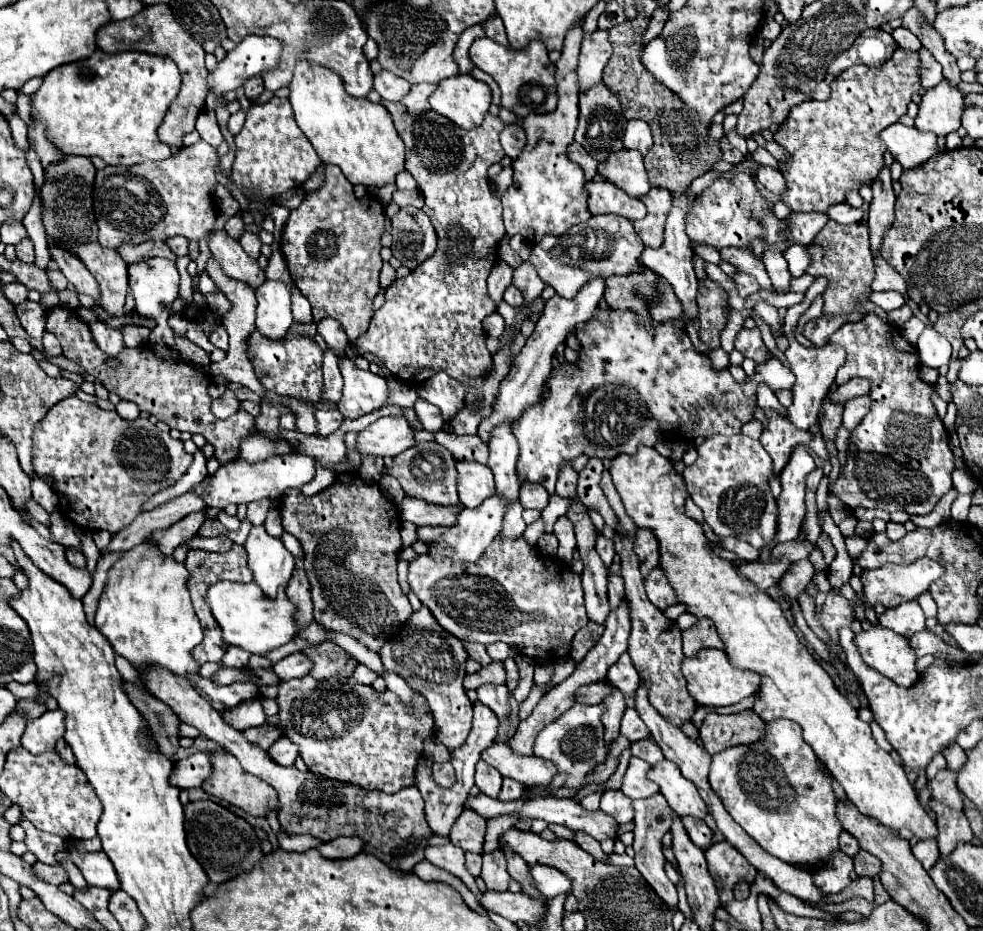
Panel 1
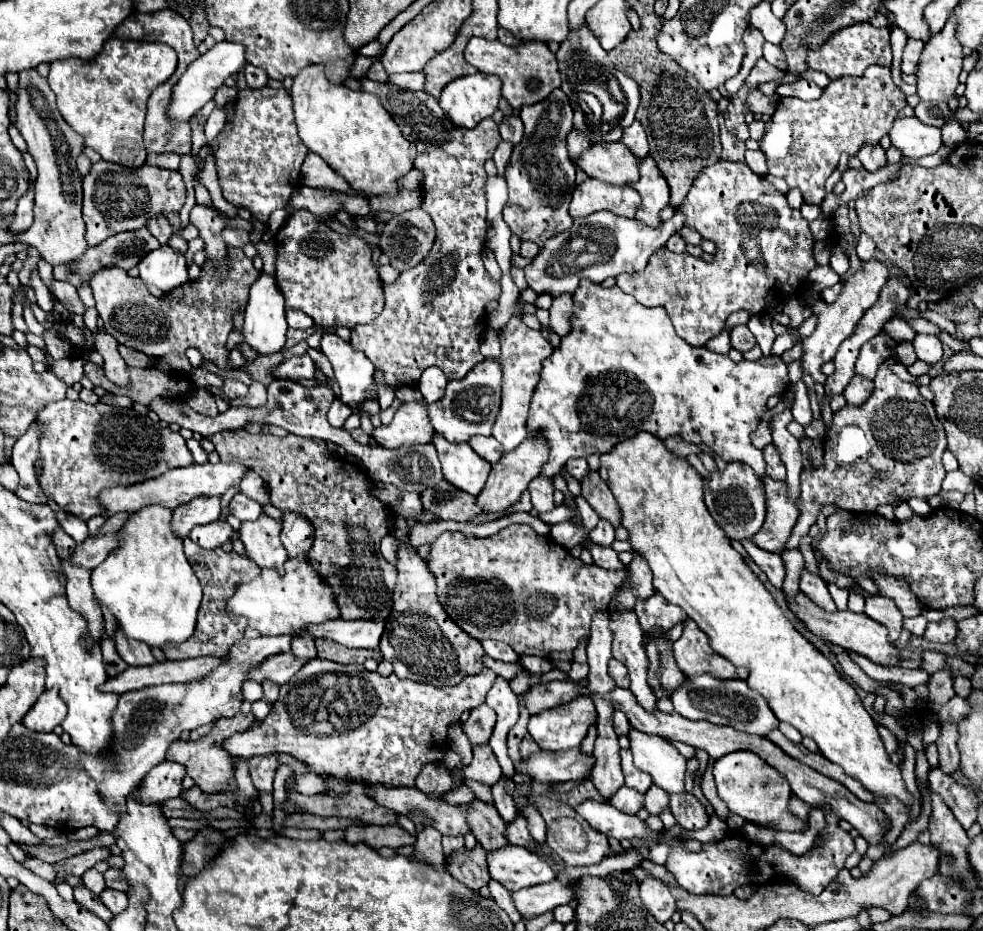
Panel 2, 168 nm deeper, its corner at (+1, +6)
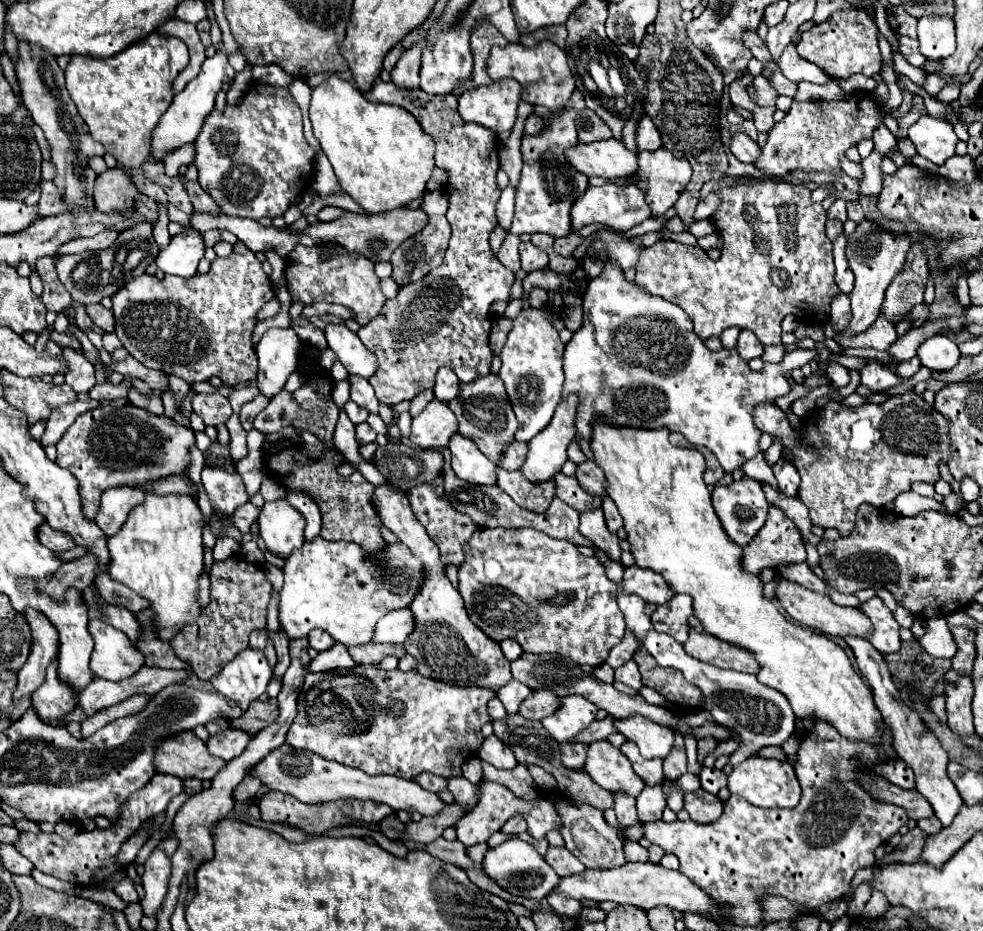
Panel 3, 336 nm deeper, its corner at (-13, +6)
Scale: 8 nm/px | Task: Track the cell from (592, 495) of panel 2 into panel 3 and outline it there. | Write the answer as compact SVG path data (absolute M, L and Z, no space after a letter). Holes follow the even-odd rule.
M586 459L584 463L580 463L576 467L576 479L578 479L578 483L584 491L594 493L594 495L602 495L602 497L606 495L606 491L604 491L604 473L600 471L600 467L594 461Z

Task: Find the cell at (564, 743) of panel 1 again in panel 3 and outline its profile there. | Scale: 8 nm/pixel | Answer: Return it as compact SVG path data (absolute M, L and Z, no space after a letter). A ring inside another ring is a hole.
M568 695L560 701L556 713L542 719L542 725L558 743L572 743L572 739L596 719L596 711L598 707L588 699Z

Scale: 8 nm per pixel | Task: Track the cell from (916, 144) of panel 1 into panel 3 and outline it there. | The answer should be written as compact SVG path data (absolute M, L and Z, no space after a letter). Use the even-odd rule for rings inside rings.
M922 115L908 127L908 139L916 145L918 153L934 165L944 165L954 155L958 137L952 125L944 119Z

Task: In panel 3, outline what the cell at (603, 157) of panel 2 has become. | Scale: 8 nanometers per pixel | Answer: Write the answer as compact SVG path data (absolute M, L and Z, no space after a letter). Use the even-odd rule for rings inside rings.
M606 139L596 143L578 143L564 151L566 161L586 177L618 179L630 177L638 171L638 157L628 153L628 149L618 139Z

